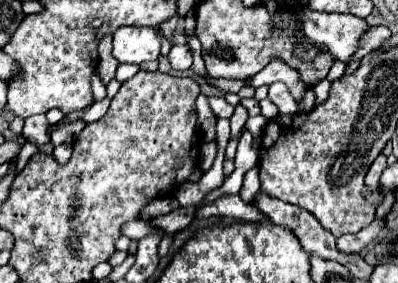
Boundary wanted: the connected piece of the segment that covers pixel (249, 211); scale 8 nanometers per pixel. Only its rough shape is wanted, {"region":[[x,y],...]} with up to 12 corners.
{"region":[[223,195],[203,205],[199,217],[223,215],[243,221],[267,217],[239,195]]}

